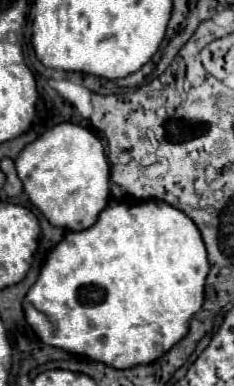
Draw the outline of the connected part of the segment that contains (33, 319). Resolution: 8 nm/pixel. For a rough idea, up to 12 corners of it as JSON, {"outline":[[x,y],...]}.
{"outline":[[164,202],[68,232],[24,298],[112,368],[188,332],[208,258]]}

